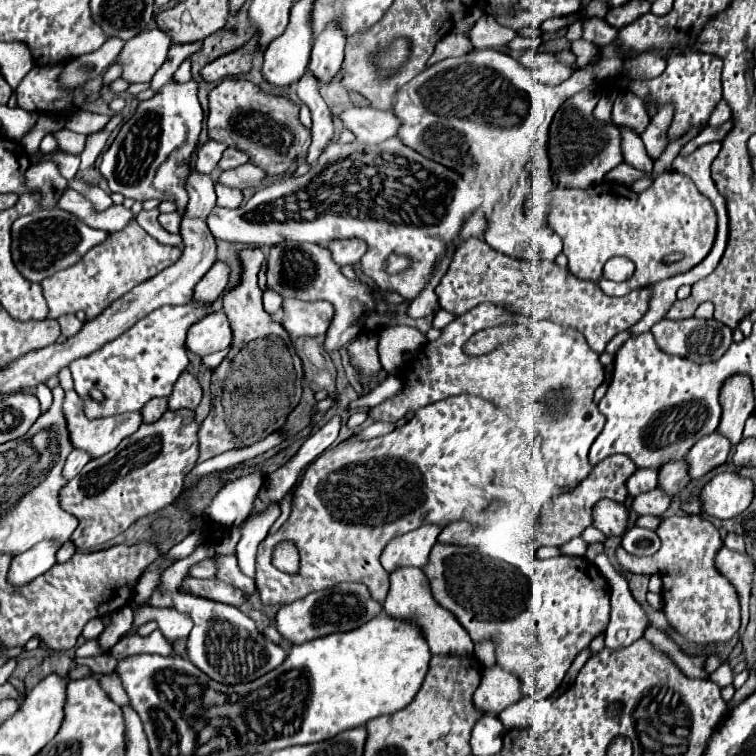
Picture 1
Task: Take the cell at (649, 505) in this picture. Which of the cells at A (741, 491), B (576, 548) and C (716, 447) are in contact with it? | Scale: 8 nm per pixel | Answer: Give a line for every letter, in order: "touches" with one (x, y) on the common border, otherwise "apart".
A: apart
B: apart
C: apart

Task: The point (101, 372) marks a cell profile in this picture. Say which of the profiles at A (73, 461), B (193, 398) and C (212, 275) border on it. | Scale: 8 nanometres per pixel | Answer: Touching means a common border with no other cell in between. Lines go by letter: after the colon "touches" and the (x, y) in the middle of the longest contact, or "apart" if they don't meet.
A: apart
B: touches (175, 382)
C: touches (200, 304)

